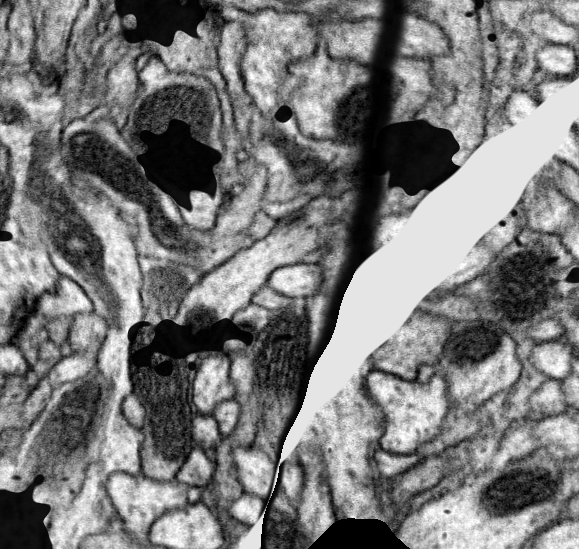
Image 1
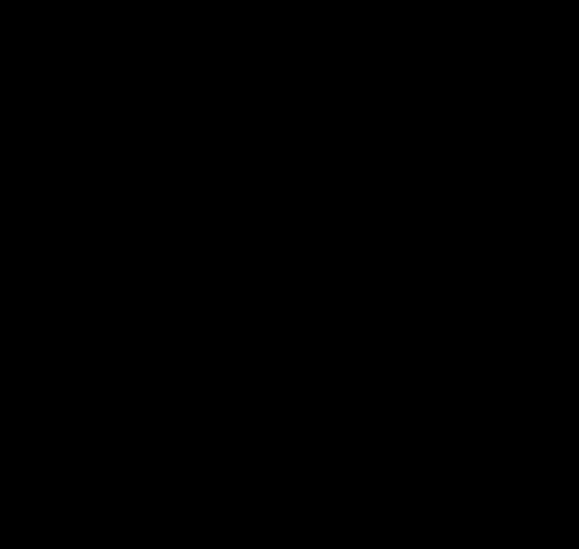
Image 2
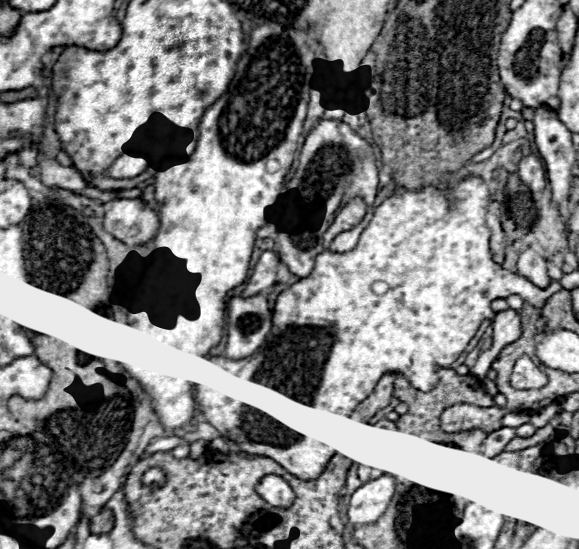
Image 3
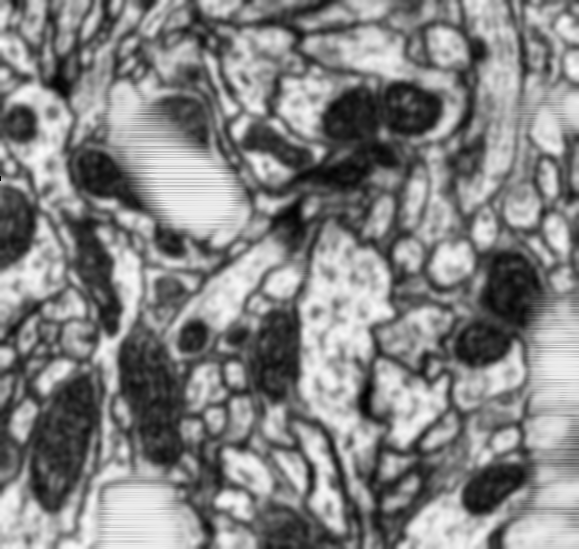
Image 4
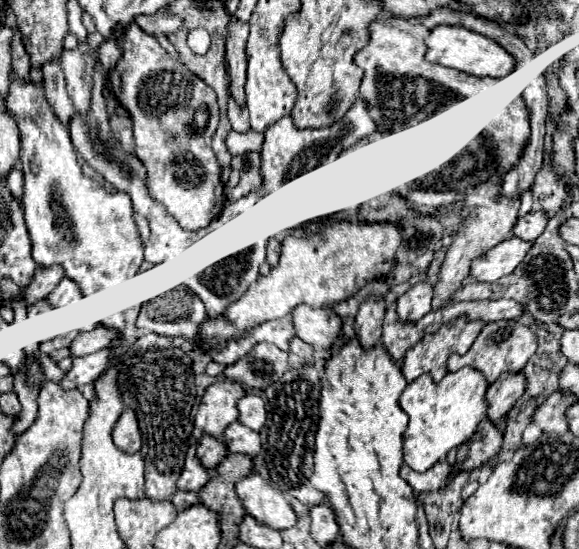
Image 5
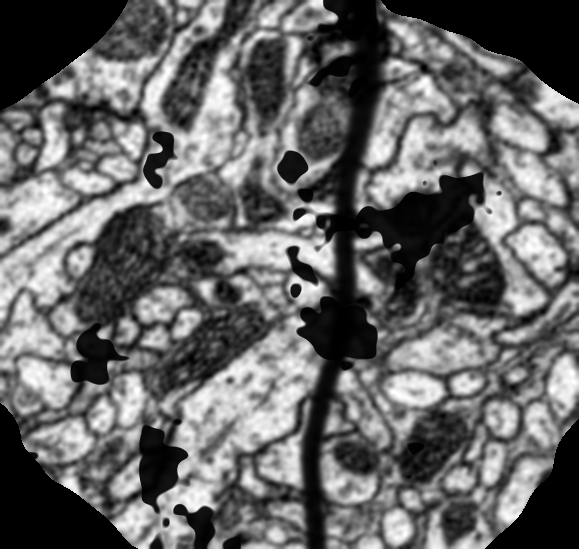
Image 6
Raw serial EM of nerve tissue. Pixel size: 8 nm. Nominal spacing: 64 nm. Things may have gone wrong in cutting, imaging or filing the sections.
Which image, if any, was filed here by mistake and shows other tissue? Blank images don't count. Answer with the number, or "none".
3

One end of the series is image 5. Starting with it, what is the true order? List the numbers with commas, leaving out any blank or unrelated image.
5, 6, 1, 4

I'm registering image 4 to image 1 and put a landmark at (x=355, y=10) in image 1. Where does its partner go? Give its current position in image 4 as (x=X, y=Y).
(x=346, y=19)

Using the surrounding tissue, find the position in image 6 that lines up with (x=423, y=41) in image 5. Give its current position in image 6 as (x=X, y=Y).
(x=517, y=225)

